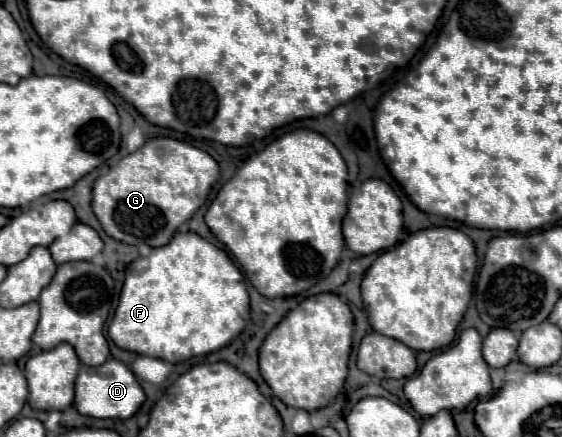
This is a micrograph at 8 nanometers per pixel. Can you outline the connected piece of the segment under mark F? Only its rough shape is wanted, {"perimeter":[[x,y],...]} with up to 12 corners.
{"perimeter":[[194,232],[128,266],[108,334],[176,364],[248,320],[228,254]]}

